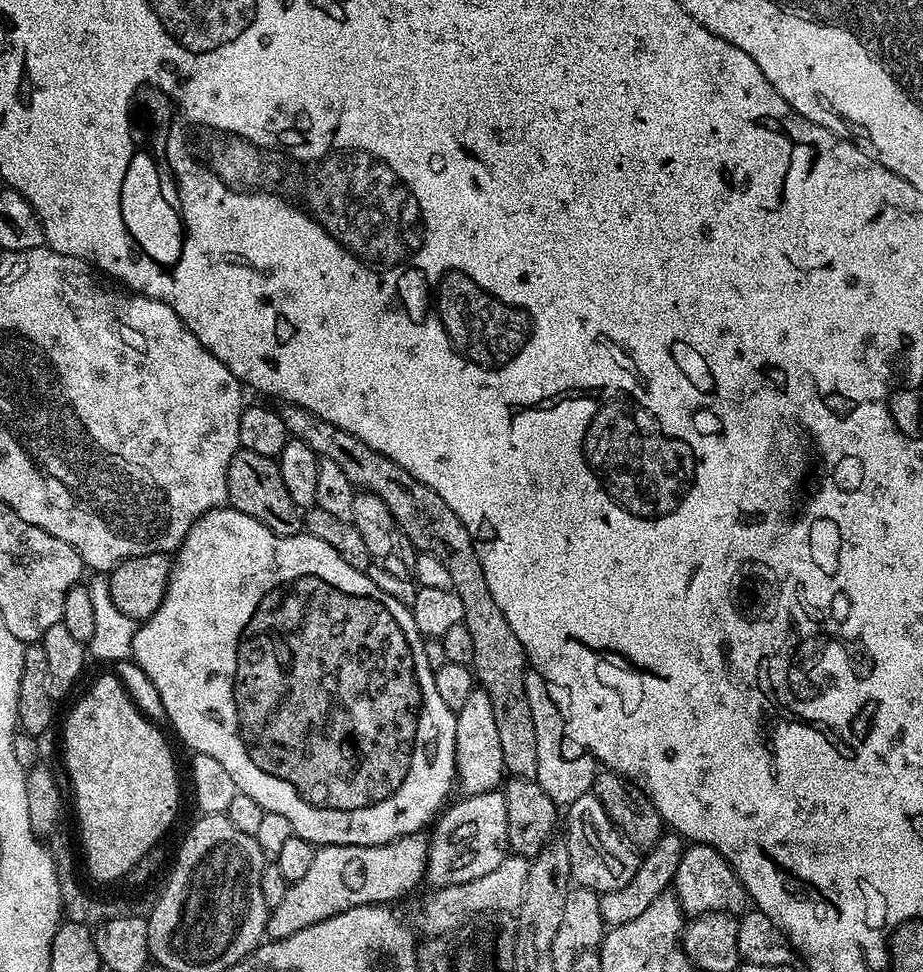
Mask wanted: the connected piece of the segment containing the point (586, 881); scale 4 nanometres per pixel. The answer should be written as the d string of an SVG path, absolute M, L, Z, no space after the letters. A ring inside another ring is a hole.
M592 792L582 794L582 798L567 805L566 812L569 812L566 843L570 854L573 881L579 887L589 888L597 894L622 890L622 886L626 886L626 882L630 882L630 878L634 878L634 874L640 869L641 857L637 849L628 843L623 832L608 818L600 800ZM600 824L604 824L604 848L596 837Z

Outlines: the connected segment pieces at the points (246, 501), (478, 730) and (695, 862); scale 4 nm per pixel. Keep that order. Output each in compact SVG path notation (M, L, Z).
M241 448L230 458L228 467L228 504L258 518L264 528L274 530L279 536L299 536L304 532L304 518L301 509L297 508L286 482L282 482L279 463L271 456L254 454Z
M474 690L470 698L462 701L462 710L456 713L456 778L464 796L477 796L483 792L495 792L501 787L506 773L502 762L502 741L498 738L498 722L494 722L494 706L482 690Z
M708 844L685 847L682 862L678 862L674 895L682 912L692 918L708 912L726 912L739 918L750 908L748 891L742 886L738 874L728 865L722 853Z

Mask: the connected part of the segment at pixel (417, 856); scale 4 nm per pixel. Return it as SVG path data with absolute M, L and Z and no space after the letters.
M409 834L397 837L395 840L379 842L380 844L325 844L317 847L314 854L314 862L309 866L304 877L298 878L298 882L289 884L285 897L278 906L268 913L267 939L279 942L296 936L298 930L312 928L314 922L328 920L334 914L351 912L354 908L361 908L364 904L378 904L388 906L391 900L404 896L419 880L425 879L428 871L428 846L429 837Z

